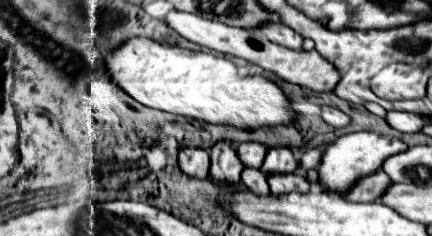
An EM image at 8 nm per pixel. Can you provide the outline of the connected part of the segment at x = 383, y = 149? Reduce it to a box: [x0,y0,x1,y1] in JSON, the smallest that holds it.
[317,130,407,196]

